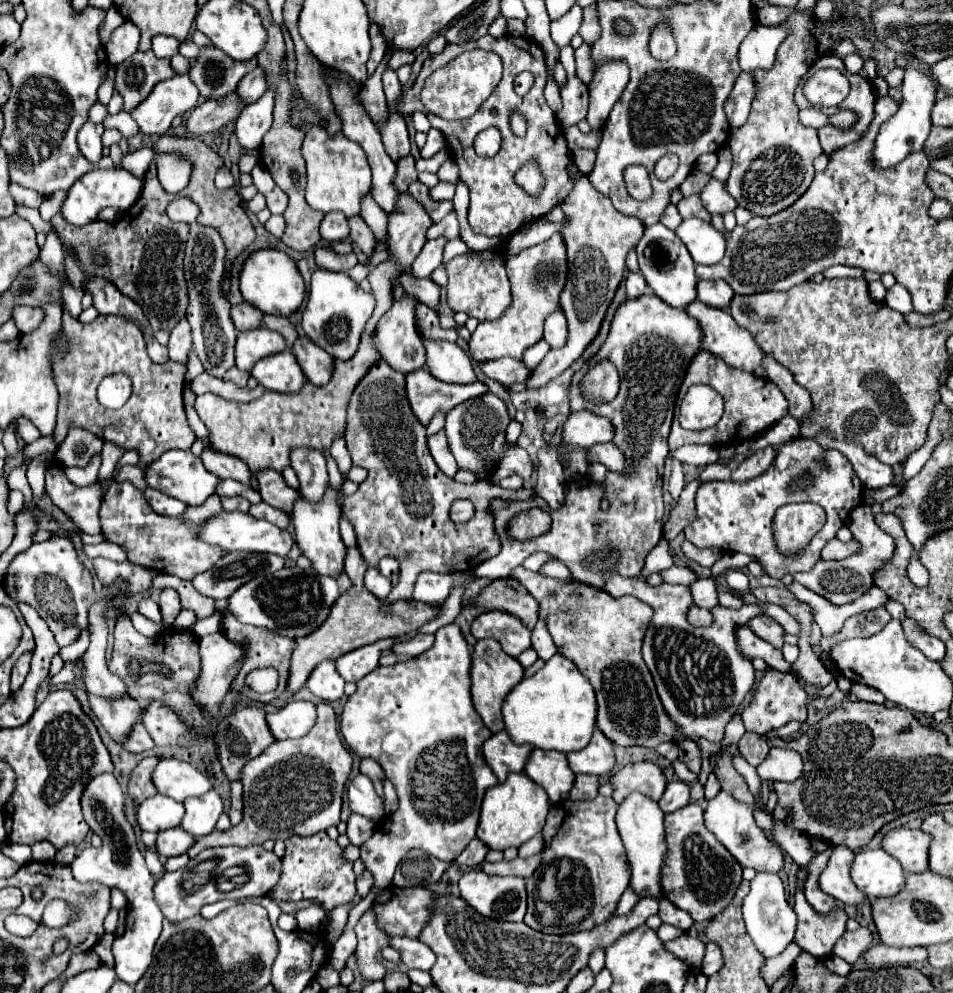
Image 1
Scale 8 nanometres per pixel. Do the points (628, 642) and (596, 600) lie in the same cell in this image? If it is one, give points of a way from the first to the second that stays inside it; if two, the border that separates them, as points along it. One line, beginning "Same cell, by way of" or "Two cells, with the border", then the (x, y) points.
Same cell, by way of (604, 625)

